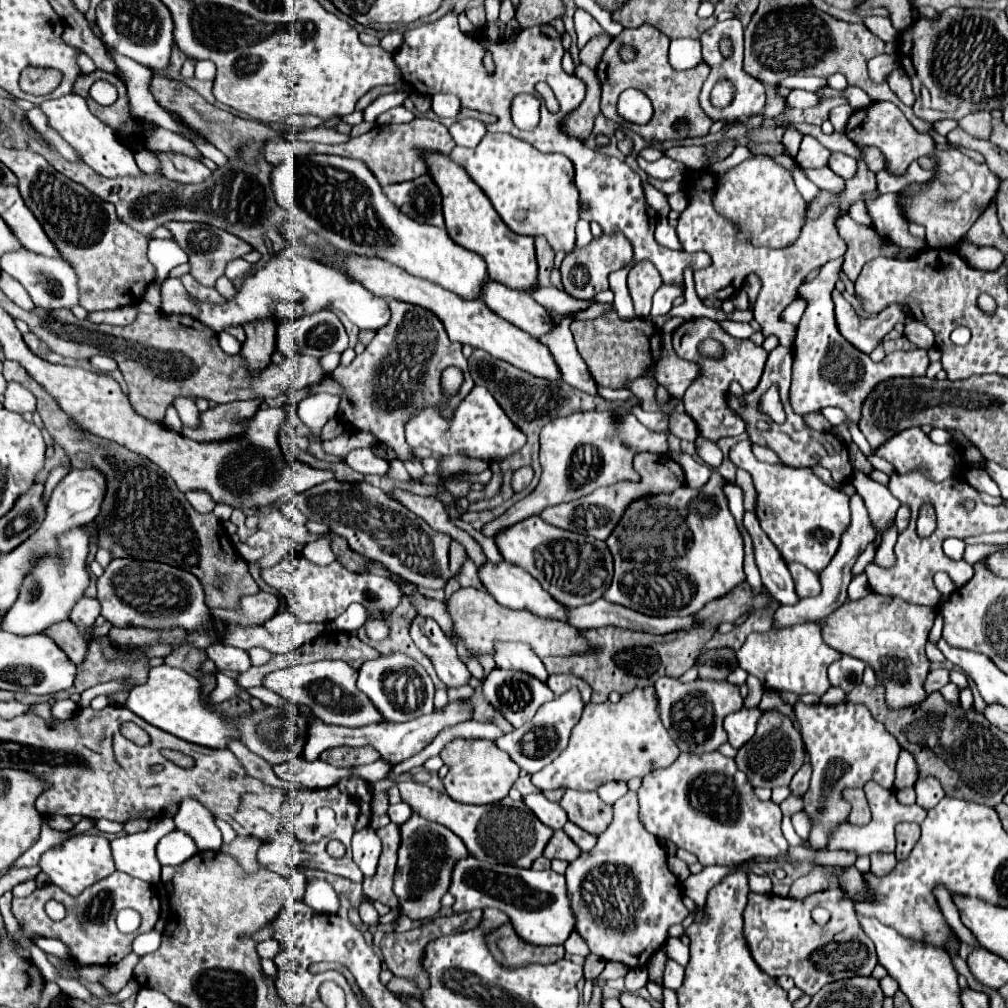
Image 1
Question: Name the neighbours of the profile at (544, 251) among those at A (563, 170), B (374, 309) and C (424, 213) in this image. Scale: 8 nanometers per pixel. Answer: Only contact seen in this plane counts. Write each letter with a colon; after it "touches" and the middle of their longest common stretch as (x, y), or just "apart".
A: touches (547, 241)
B: apart
C: apart

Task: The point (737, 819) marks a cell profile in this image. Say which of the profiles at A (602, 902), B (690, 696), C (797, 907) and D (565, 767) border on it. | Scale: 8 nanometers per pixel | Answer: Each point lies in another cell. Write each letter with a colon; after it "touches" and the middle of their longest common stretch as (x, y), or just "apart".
A: touches (642, 821)
B: touches (698, 755)
C: apart
D: touches (662, 767)

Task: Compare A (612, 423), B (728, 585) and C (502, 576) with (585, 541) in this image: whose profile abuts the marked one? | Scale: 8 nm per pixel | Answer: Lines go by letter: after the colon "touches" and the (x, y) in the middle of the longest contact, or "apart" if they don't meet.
A: touches (516, 524)
B: touches (613, 567)
C: touches (537, 581)

